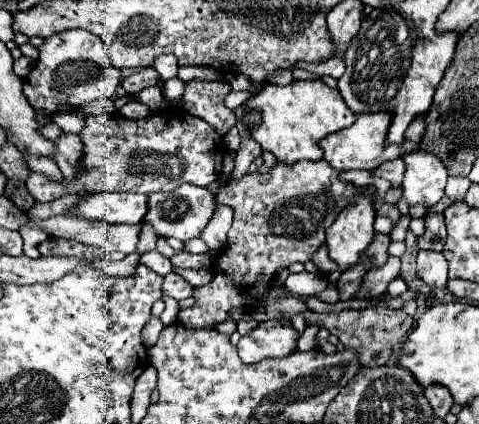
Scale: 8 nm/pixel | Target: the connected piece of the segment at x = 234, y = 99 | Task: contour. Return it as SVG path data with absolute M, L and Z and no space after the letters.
M231 91L227 97L225 97L225 105L231 109L231 111L237 111L239 107L245 105L247 99L251 99L252 96L257 95L260 91L252 93L251 91Z

